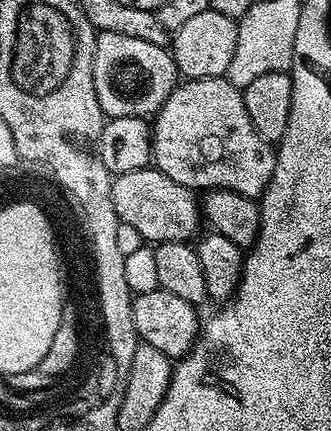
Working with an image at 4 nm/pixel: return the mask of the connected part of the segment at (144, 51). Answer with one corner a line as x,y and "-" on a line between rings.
102,31
98,34
93,62
95,97
99,97
101,112
108,118
156,116
179,82
177,66
172,54
151,41
139,41
139,37
127,37
123,33

